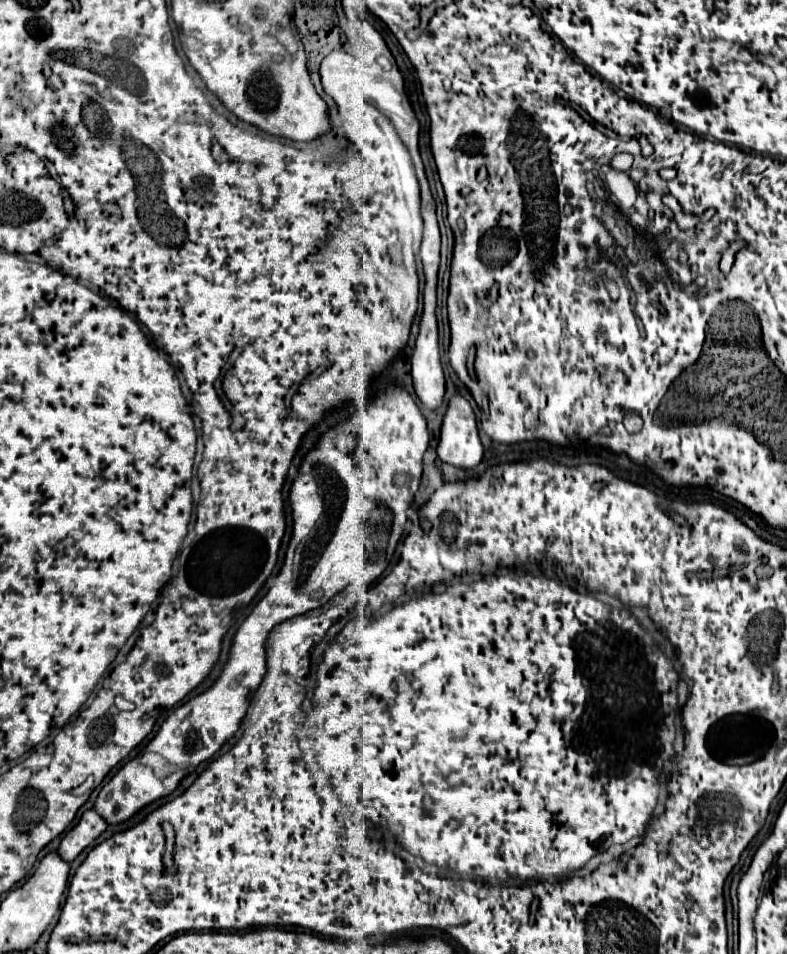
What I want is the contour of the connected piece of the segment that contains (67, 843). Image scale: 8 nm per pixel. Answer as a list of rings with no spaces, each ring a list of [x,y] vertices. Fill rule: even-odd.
[[[89,809],[83,813],[83,817],[79,819],[79,823],[73,827],[73,831],[69,831],[61,845],[59,845],[59,857],[67,863],[73,863],[73,859],[85,849],[89,847],[103,831],[107,829],[107,823],[95,813],[95,809]]]

